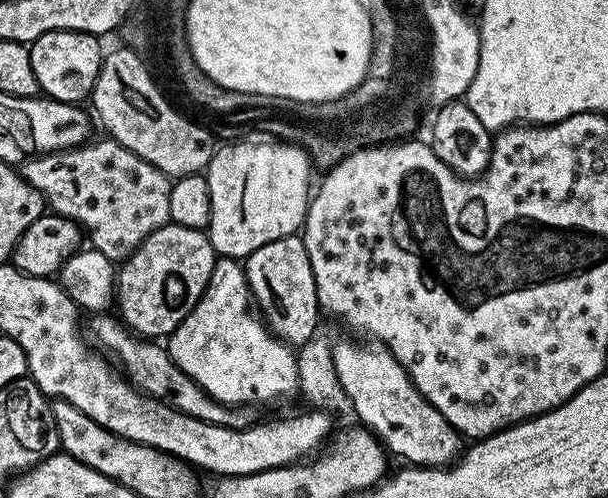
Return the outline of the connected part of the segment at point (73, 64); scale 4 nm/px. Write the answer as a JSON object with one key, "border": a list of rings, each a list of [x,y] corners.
{"border":[[[50,31],[30,44],[33,77],[37,77],[40,92],[48,99],[62,103],[82,104],[92,94],[99,70],[102,69],[105,48],[96,36],[80,31]]]}

